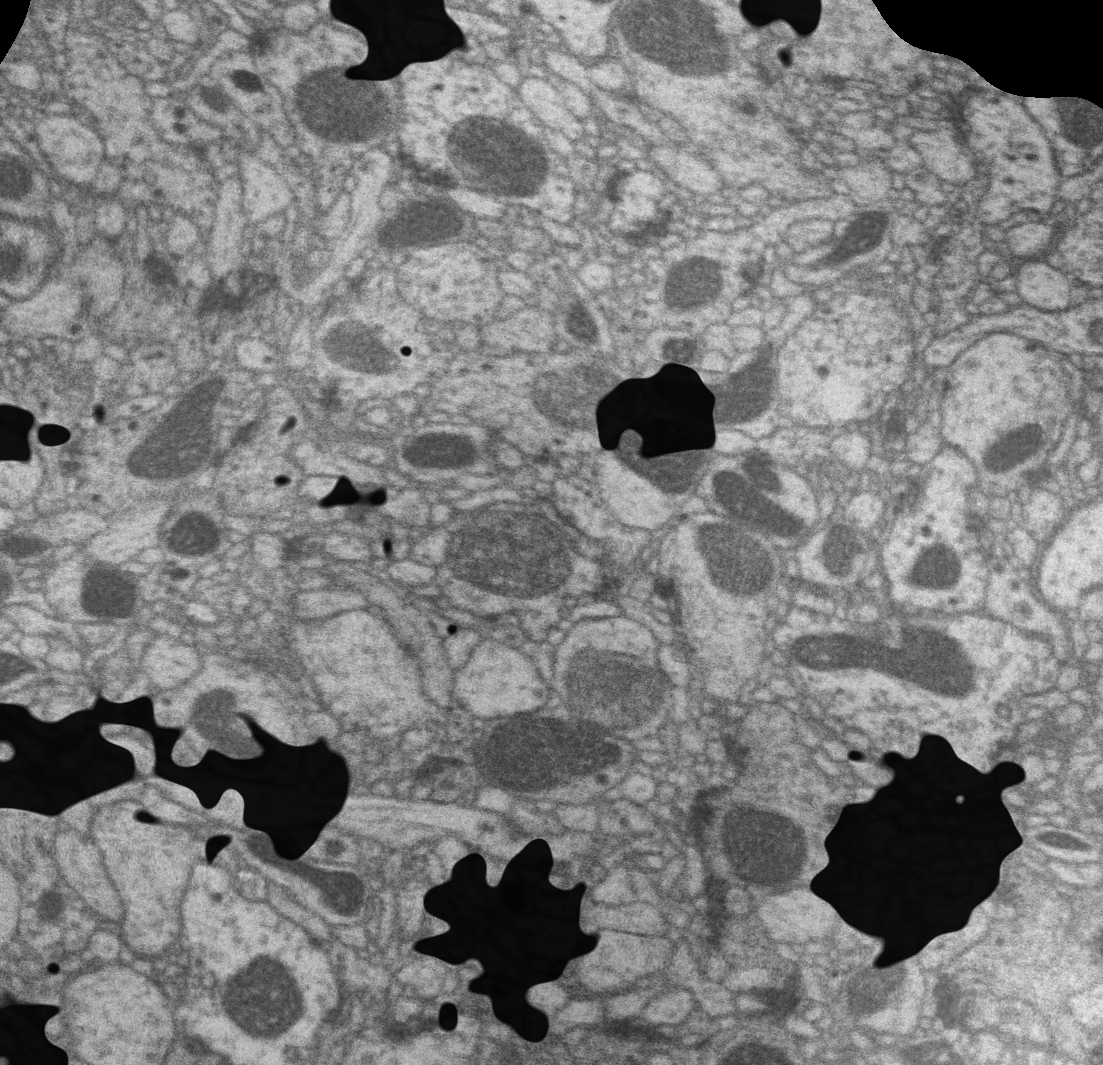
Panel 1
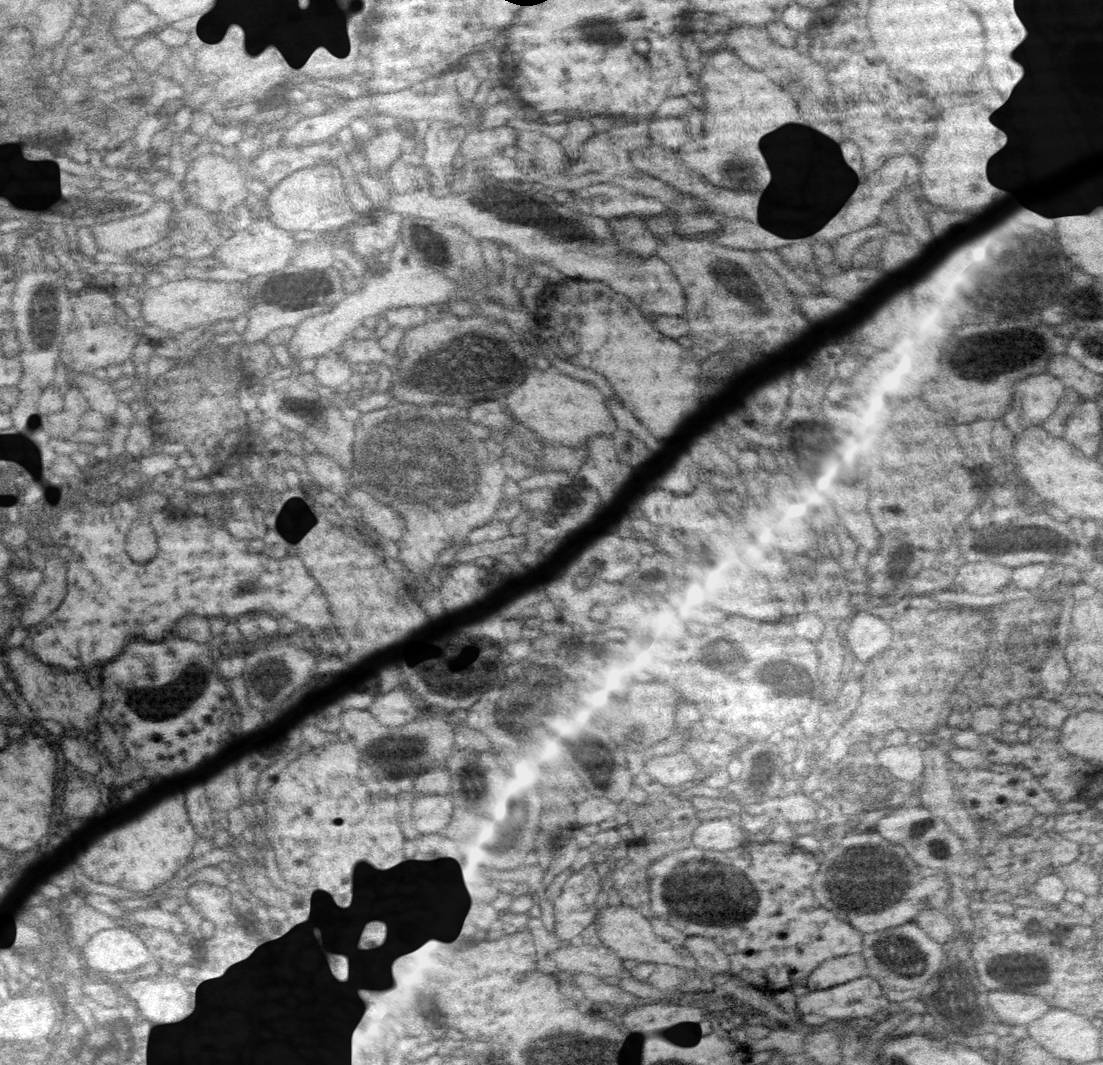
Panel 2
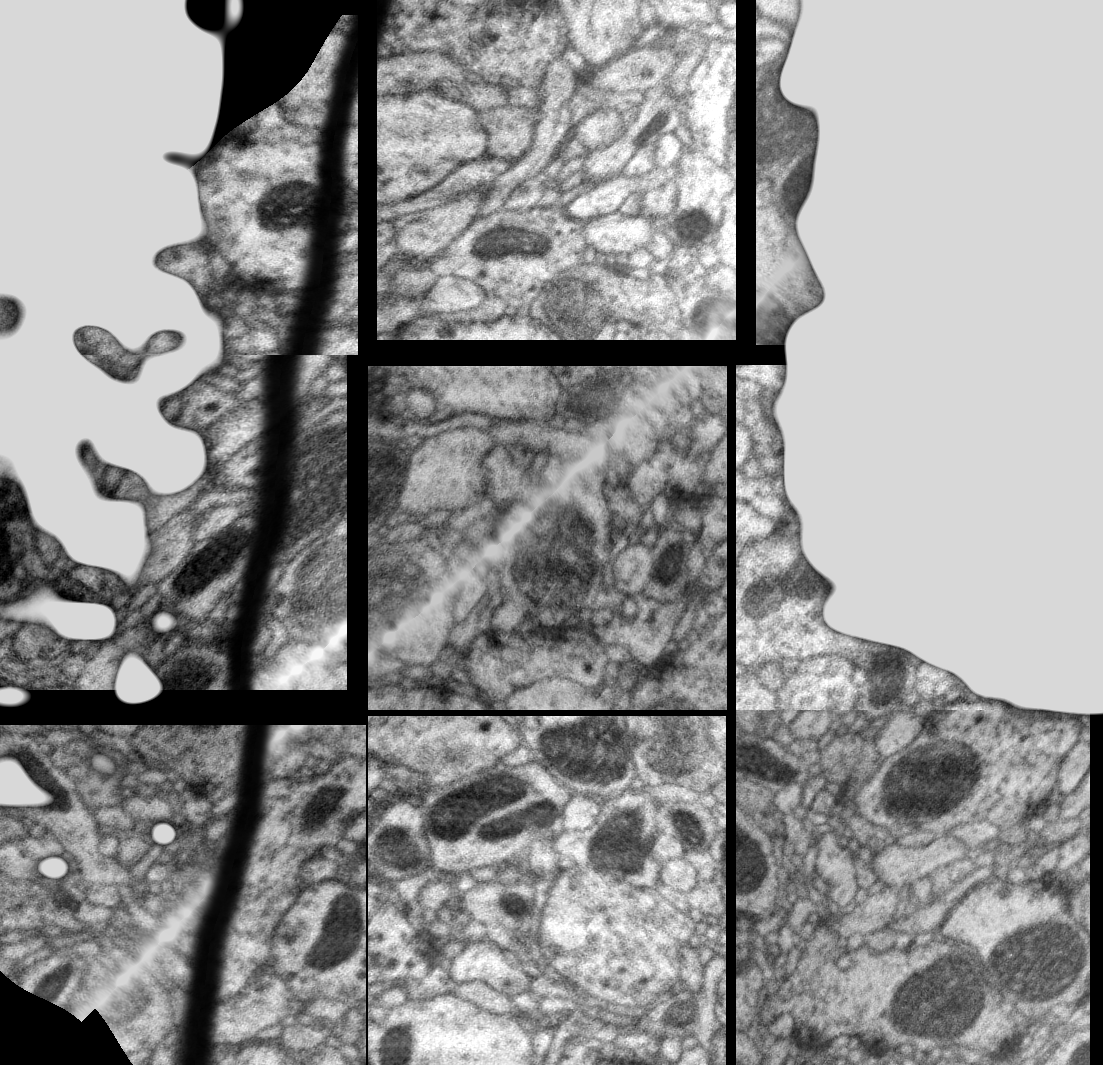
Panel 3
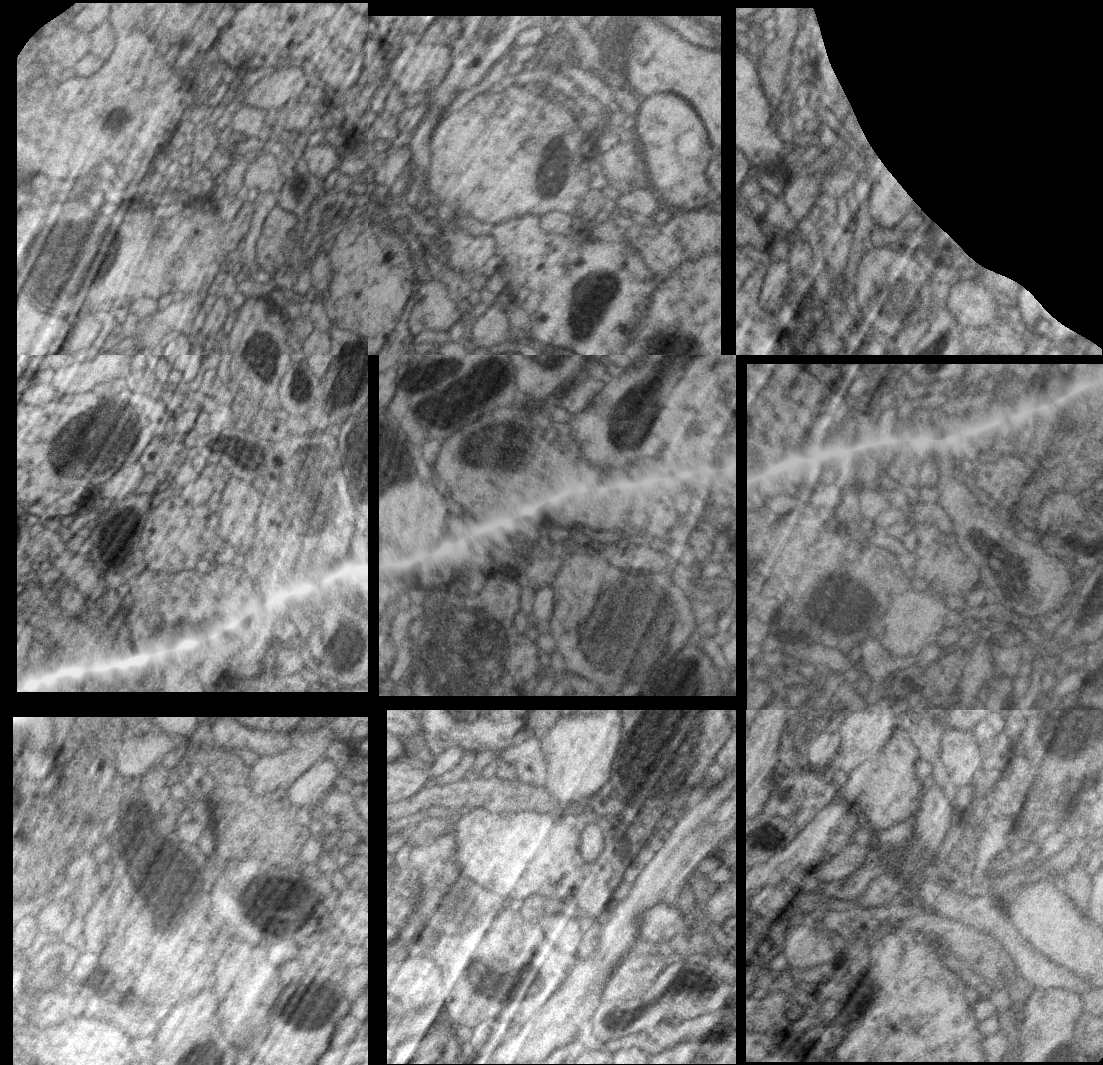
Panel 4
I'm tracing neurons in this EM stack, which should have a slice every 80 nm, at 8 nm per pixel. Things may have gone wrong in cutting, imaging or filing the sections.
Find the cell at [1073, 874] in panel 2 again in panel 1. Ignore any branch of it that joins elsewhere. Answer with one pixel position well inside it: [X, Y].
[148, 1]

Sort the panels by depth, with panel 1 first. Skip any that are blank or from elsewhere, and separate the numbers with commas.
1, 4, 3, 2

